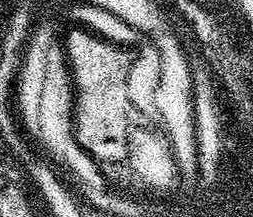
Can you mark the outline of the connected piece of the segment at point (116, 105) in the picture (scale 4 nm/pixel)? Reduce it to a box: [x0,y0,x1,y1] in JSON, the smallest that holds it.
[70,34,137,161]

